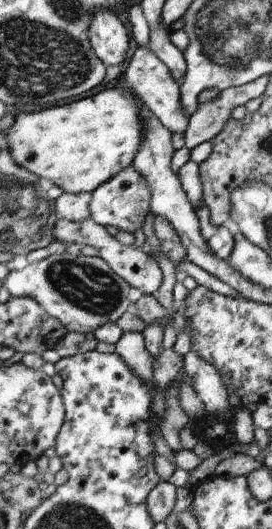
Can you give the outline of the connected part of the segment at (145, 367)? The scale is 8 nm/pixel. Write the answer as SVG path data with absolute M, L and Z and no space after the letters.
M142 331L122 332L116 342L116 353L127 363L127 366L145 383L153 379L153 360L147 350Z

